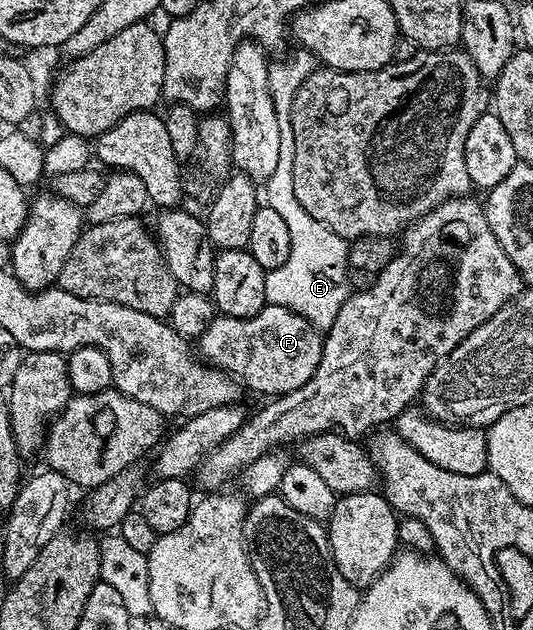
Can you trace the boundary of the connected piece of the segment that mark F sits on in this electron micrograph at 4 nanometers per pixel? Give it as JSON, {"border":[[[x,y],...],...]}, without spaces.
{"border":[[[266,303],[255,318],[240,320],[214,315],[211,326],[207,326],[199,337],[199,356],[206,364],[232,376],[248,391],[250,388],[253,392],[262,392],[265,398],[276,398],[286,396],[291,390],[299,390],[299,386],[315,374],[322,343],[322,333],[307,322],[307,318],[283,306]]]}

